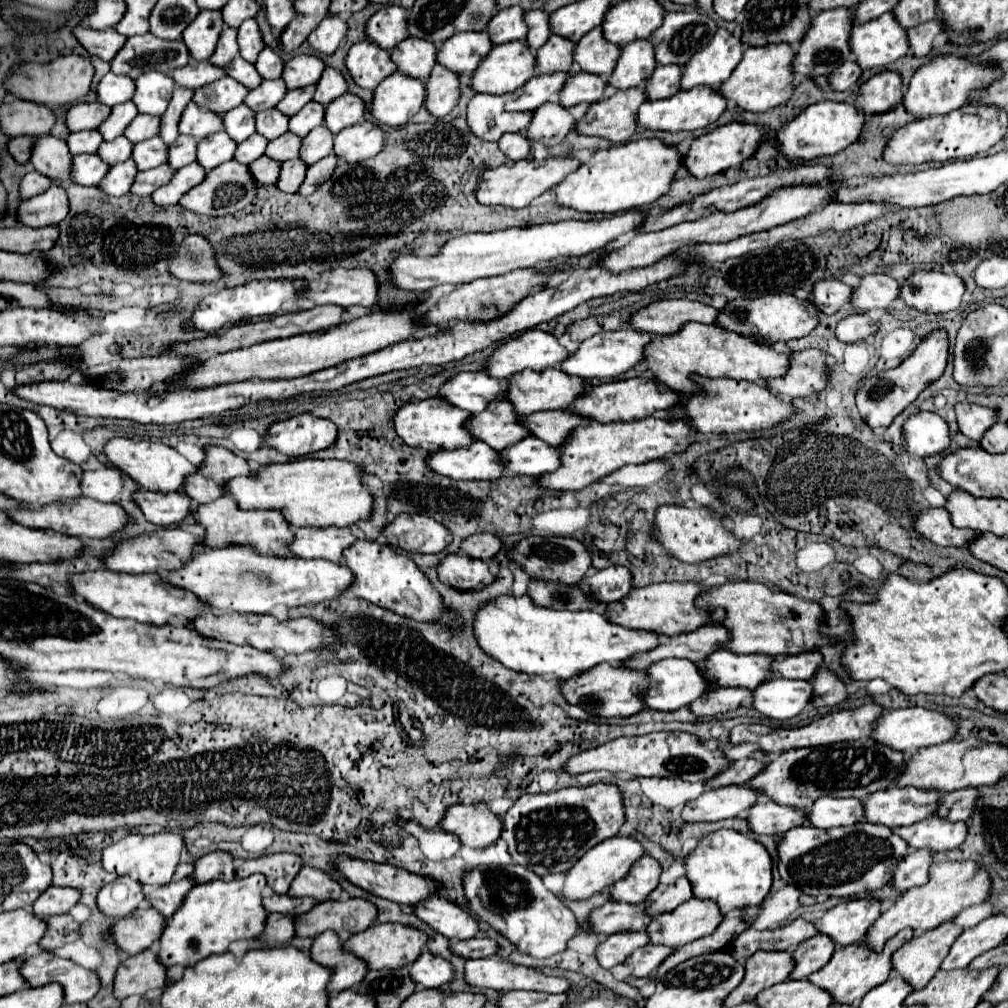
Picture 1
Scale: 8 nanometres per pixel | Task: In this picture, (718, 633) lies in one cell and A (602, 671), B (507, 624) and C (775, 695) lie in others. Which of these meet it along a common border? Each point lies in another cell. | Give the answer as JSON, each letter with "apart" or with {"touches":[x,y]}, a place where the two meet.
{"A":{"touches":[632,668]},"B":{"touches":[640,652]},"C":"apart"}

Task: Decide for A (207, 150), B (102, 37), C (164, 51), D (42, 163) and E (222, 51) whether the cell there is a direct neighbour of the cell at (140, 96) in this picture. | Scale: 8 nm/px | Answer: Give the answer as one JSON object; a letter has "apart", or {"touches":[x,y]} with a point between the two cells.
{"A":"apart","B":"apart","C":{"touches":[152,70]},"D":"apart","E":"apart"}

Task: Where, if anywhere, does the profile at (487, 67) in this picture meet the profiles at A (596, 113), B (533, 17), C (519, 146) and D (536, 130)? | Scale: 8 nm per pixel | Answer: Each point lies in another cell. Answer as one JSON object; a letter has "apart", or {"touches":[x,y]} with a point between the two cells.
{"A":"apart","B":{"touches":[528,46]},"C":"apart","D":"apart"}

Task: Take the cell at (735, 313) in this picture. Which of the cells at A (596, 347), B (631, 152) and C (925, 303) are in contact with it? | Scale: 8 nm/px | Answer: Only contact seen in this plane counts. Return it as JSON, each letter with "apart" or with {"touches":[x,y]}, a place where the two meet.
{"A":"apart","B":"apart","C":"apart"}

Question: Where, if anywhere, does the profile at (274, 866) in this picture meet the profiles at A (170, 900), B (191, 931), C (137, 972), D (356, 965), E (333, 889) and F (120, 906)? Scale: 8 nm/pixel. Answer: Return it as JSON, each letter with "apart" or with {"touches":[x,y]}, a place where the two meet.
{"A":"apart","B":{"touches":[254,874]},"C":"apart","D":"apart","E":{"touches":[294,878]},"F":"apart"}

